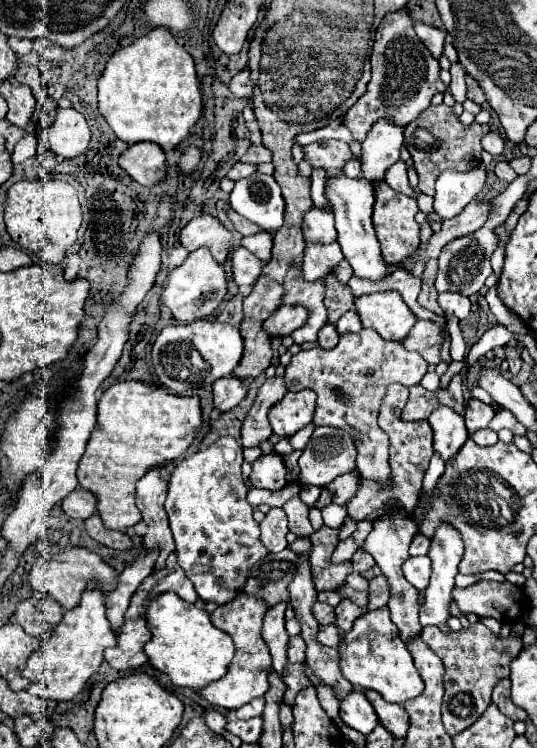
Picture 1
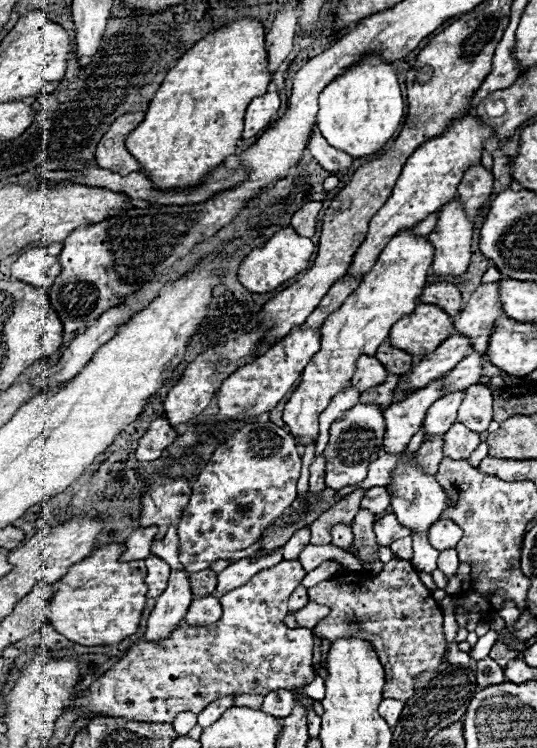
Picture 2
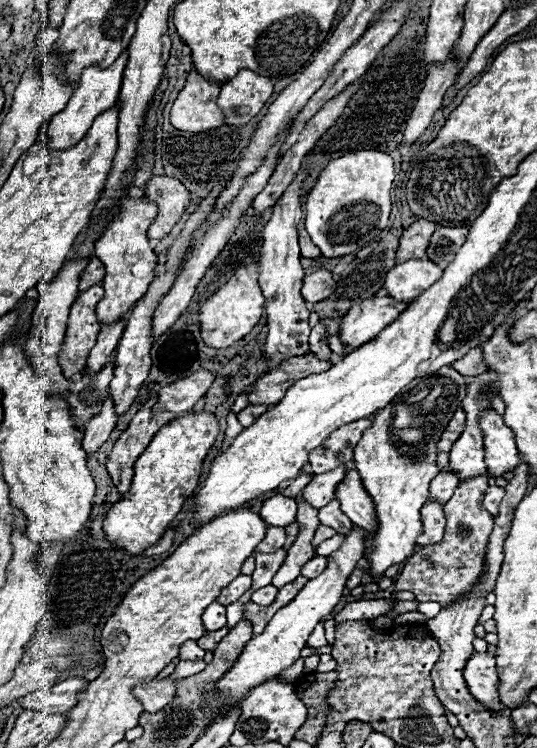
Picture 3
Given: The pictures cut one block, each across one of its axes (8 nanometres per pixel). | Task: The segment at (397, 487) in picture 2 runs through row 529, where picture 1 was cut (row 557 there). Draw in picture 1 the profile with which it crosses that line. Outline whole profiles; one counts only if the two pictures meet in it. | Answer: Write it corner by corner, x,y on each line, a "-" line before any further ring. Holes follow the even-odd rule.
410,556
402,564
402,570
406,580
422,592
428,586
428,580
432,574
432,560
428,556

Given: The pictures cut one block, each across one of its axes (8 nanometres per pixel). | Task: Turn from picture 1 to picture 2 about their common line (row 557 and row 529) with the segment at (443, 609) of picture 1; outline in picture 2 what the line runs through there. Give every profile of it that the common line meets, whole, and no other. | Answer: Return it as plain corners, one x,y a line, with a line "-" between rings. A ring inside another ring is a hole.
438,520
428,530
428,540
430,540
432,548
436,548
440,552
448,550
448,548
456,548
456,544
460,542
460,536
462,536
462,528
458,524
454,524
452,520

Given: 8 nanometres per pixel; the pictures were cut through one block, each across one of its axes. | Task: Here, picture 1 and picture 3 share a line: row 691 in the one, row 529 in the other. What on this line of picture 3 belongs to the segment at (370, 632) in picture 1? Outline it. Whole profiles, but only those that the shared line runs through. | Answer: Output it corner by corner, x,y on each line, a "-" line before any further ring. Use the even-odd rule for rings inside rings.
392,404
376,412
372,416
372,428
364,432
362,440
354,450
354,466
360,472
366,492
374,500
378,520
378,528
374,530
374,534
364,536
364,550
368,550
364,552
364,558
370,564
368,574
372,582
384,576
386,568
390,568
392,564
408,560
416,550
416,540
422,534
420,508
428,498
430,482
440,472
440,468
436,466
436,454
418,454
418,448
414,448
412,438
402,436
394,440
394,434
398,434
398,430
394,430
392,420

